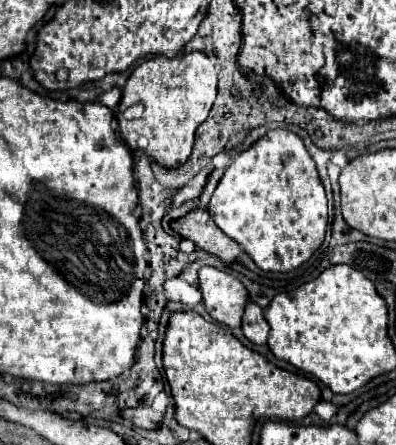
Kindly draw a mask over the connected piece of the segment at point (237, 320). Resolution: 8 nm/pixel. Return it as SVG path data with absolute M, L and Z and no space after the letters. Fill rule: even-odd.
M204 265L198 271L198 279L200 293L210 317L228 329L240 327L244 305L248 301L246 287L230 273L210 265Z

